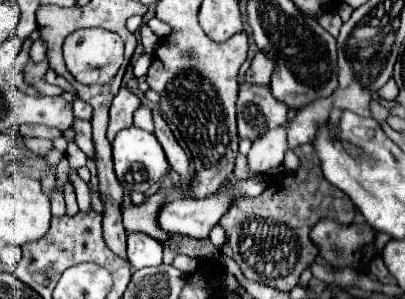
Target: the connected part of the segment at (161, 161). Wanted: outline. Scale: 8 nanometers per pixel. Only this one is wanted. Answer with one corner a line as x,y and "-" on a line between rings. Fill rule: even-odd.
134,126
120,130
116,134
116,138
112,142
112,156
114,156
116,178
122,184
122,188
126,188
126,192
146,192
150,188
150,184
154,184
168,168
166,156
162,152
162,146
158,144
156,136
146,130
134,128

